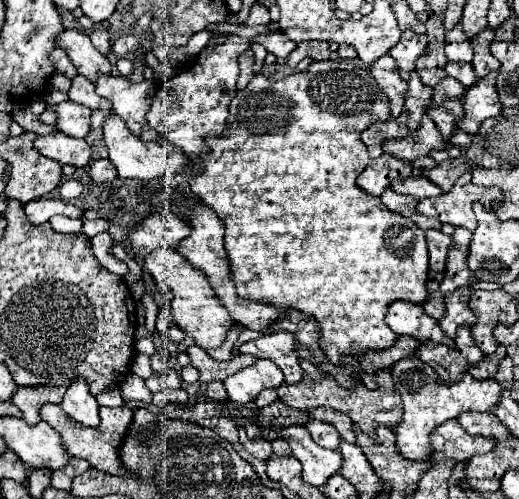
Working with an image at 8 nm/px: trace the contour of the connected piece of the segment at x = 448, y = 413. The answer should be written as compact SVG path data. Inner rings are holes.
M415 355L399 359L397 363L393 363L389 371L395 383L395 391L403 399L403 417L393 427L395 443L399 453L411 461L429 459L431 455L429 435L437 425L449 419L455 419L463 411L489 411L495 405L495 401L499 401L499 395L501 395L501 387L495 379L479 381L479 379L473 379L469 373L463 373L459 381L447 383L433 371L433 367L429 367Z

